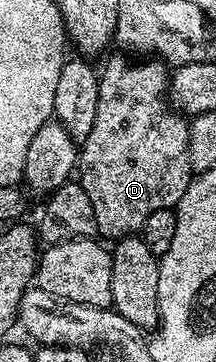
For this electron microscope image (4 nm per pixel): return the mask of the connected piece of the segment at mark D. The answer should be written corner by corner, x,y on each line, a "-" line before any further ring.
130,55
110,56
106,57
107,65
101,68
99,77
97,119
93,130
89,130
89,138
82,140
77,152
77,182
89,194
89,202
93,202
98,235
108,236
108,241
114,242
122,236
136,235
145,226
149,214
162,208
174,209
191,184
193,173
189,162
188,121
169,103
168,65
159,58
143,58
138,64
130,60
135,59

